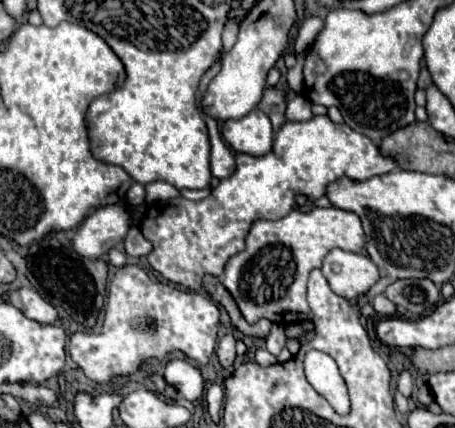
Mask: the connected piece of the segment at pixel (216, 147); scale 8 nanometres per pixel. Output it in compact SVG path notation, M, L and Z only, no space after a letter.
M203 106L199 110L203 114L203 120L209 128L209 138L211 138L211 174L215 178L229 178L235 172L235 156L233 152L227 148L227 144L221 140L219 128L217 128L217 120L211 118L209 114L205 114Z

